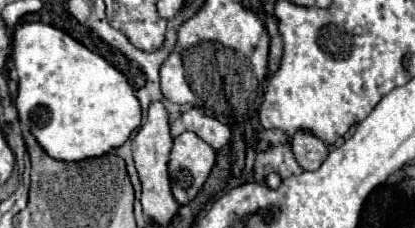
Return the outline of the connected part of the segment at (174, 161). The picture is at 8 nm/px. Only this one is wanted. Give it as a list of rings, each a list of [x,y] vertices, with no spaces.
[[[181,133],[173,141],[169,159],[171,191],[179,205],[187,205],[203,187],[215,165],[215,151],[193,133]]]

